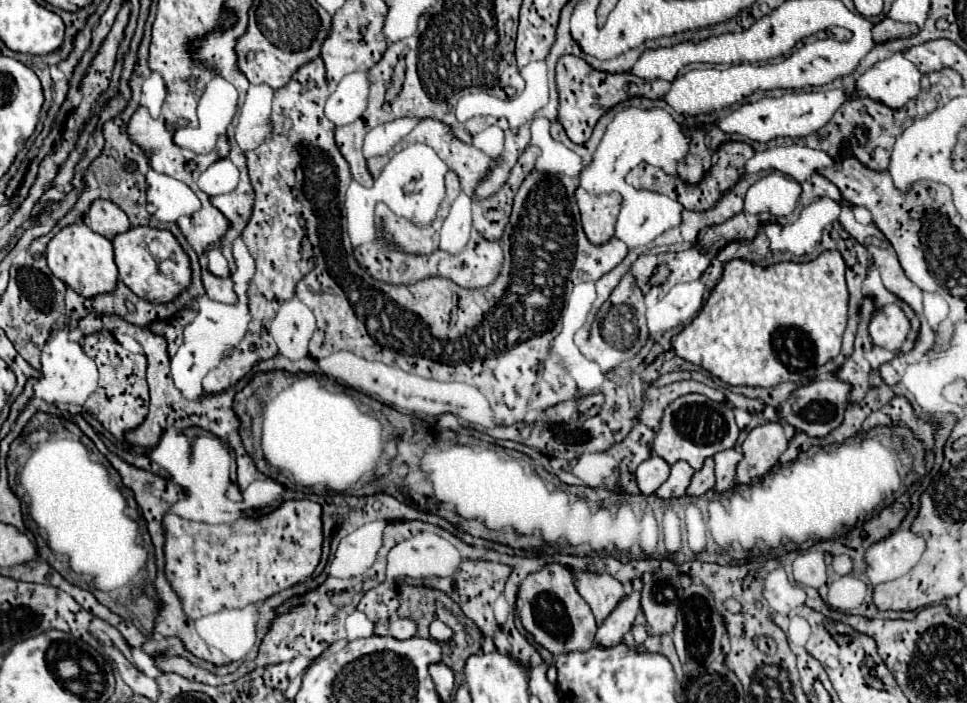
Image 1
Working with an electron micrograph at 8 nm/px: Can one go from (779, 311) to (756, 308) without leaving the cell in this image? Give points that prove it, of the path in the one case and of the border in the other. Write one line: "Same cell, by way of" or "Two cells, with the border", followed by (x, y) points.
Same cell, by way of (767, 309)

